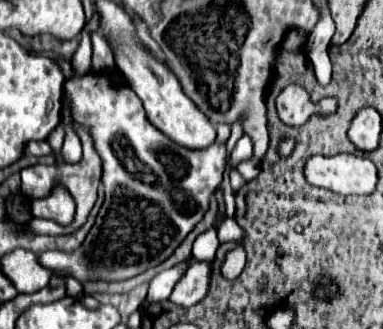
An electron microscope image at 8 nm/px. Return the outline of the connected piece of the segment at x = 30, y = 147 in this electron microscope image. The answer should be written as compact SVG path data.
M32 141L32 143L26 143L24 153L30 153L30 155L40 157L40 155L50 155L50 153L52 153L52 149L50 149L50 145L48 145L48 143L36 143L36 141Z

